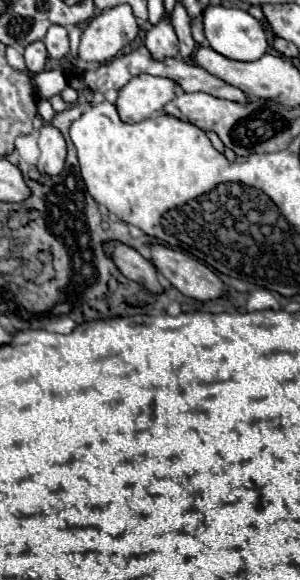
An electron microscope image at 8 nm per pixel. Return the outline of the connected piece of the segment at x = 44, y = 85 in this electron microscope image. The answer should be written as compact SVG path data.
M62 68L44 70L32 76L32 84L36 88L38 102L52 98L54 94L60 94L68 86L68 74Z

